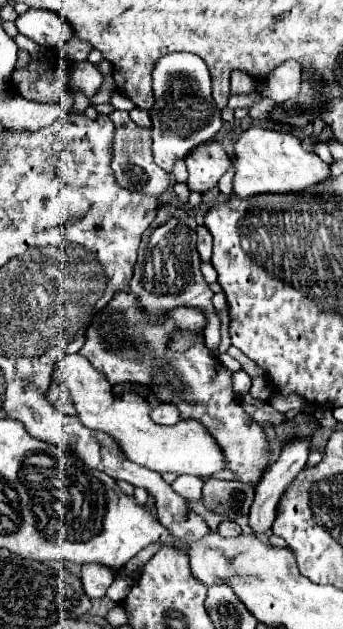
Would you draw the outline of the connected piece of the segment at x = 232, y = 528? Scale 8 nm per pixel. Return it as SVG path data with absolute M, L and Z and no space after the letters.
M230 519L222 521L220 527L218 527L218 535L224 537L224 539L228 539L228 537L238 537L240 533L242 533L242 529L238 527L238 523L234 523L234 521L230 521Z

